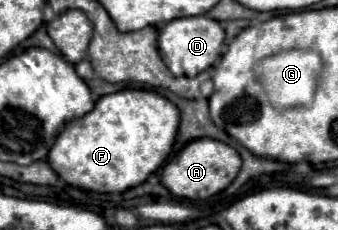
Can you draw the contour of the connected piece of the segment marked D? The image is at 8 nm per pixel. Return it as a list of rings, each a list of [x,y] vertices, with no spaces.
[[[188,16],[188,18],[176,18],[162,26],[158,48],[164,64],[170,68],[174,76],[196,76],[202,70],[210,68],[214,60],[220,56],[220,48],[224,44],[224,30],[222,26],[208,18],[208,16]]]

